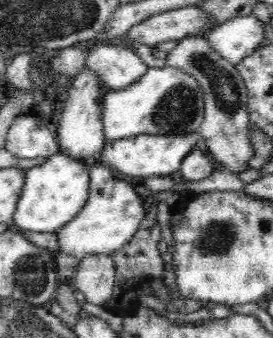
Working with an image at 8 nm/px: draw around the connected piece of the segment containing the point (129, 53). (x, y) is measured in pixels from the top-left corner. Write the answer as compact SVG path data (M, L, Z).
M115 42L99 44L91 50L84 68L94 72L106 89L121 90L139 81L148 66L131 48Z

